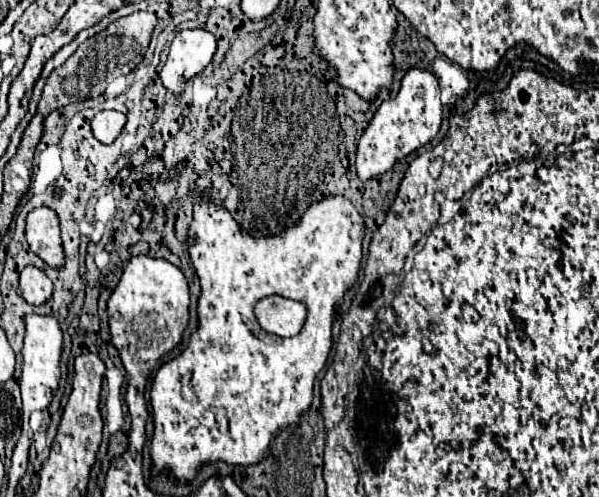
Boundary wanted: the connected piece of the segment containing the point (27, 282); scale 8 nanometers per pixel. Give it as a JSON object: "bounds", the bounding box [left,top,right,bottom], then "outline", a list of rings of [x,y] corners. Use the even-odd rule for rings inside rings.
{"bounds":[21,266,53,306],"outline":[[[27,266],[21,272],[21,294],[27,304],[41,306],[51,298],[51,292],[53,292],[53,282],[45,276],[43,270]]]}

